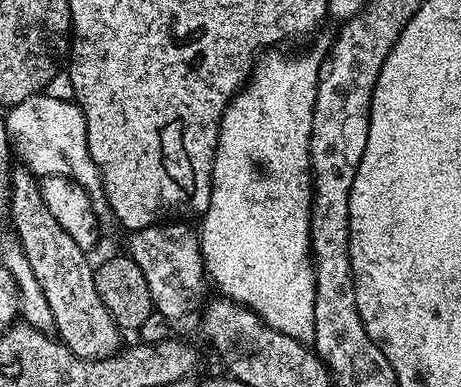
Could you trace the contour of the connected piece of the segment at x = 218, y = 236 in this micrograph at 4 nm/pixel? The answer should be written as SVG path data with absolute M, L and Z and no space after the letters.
M278 48L267 49L253 63L248 81L230 99L226 110L222 113L222 123L218 126L218 147L214 149L214 181L210 191L210 207L206 209L204 215L204 221L206 221L204 253L213 281L215 278L219 288L226 293L223 295L229 301L246 307L251 313L261 318L263 325L271 326L276 332L287 334L289 338L302 340L305 339L305 334L307 337L314 333L315 267L312 265L310 217L306 214L306 206L312 202L310 134L314 128L314 105L318 96L320 58L319 55L314 54L281 54L280 51L274 49Z

